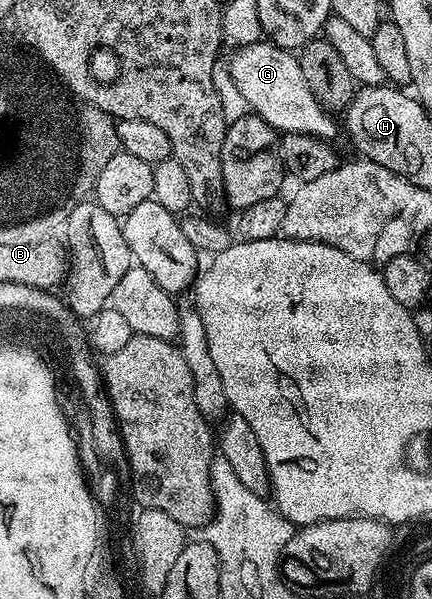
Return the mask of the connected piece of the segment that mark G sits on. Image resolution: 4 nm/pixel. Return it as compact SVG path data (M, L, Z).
M262 39L254 45L240 46L234 53L237 54L227 68L237 84L236 92L241 93L252 112L281 133L306 133L333 139L337 133L334 114L317 100L307 79L303 79L300 60L290 50Z

